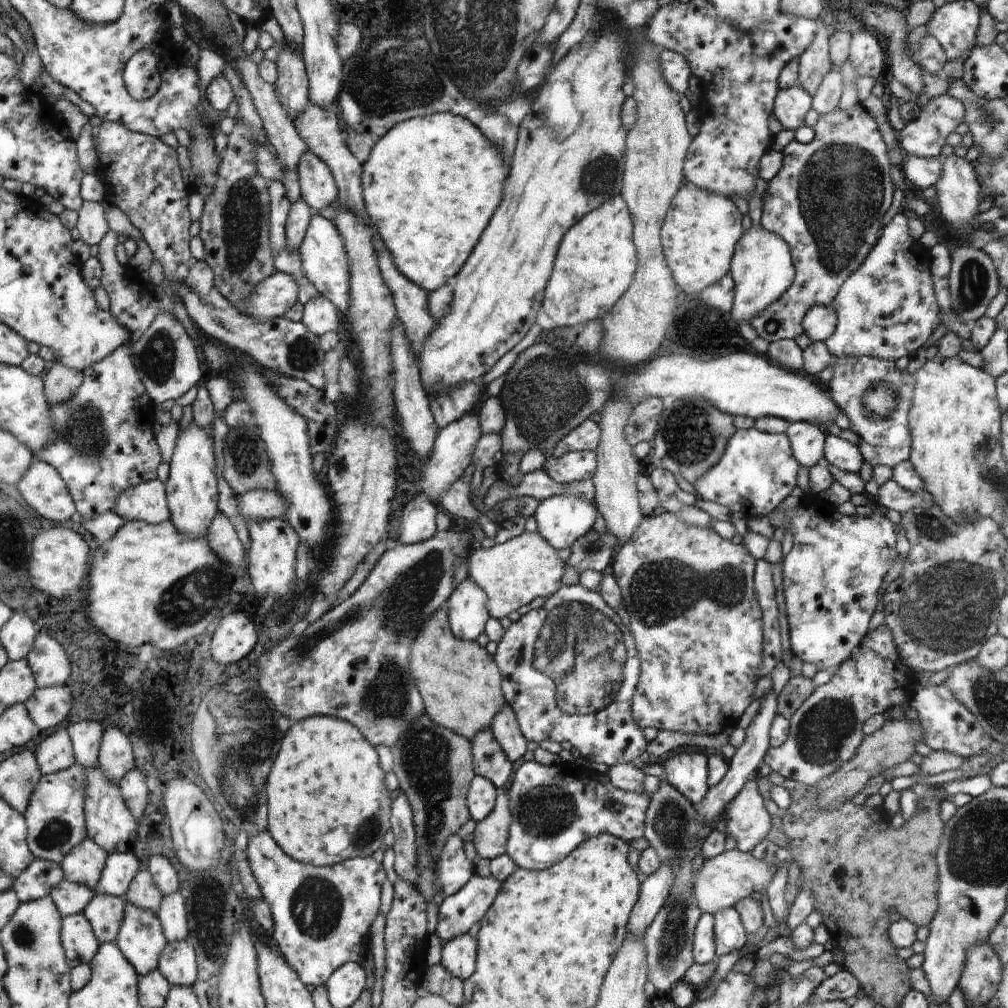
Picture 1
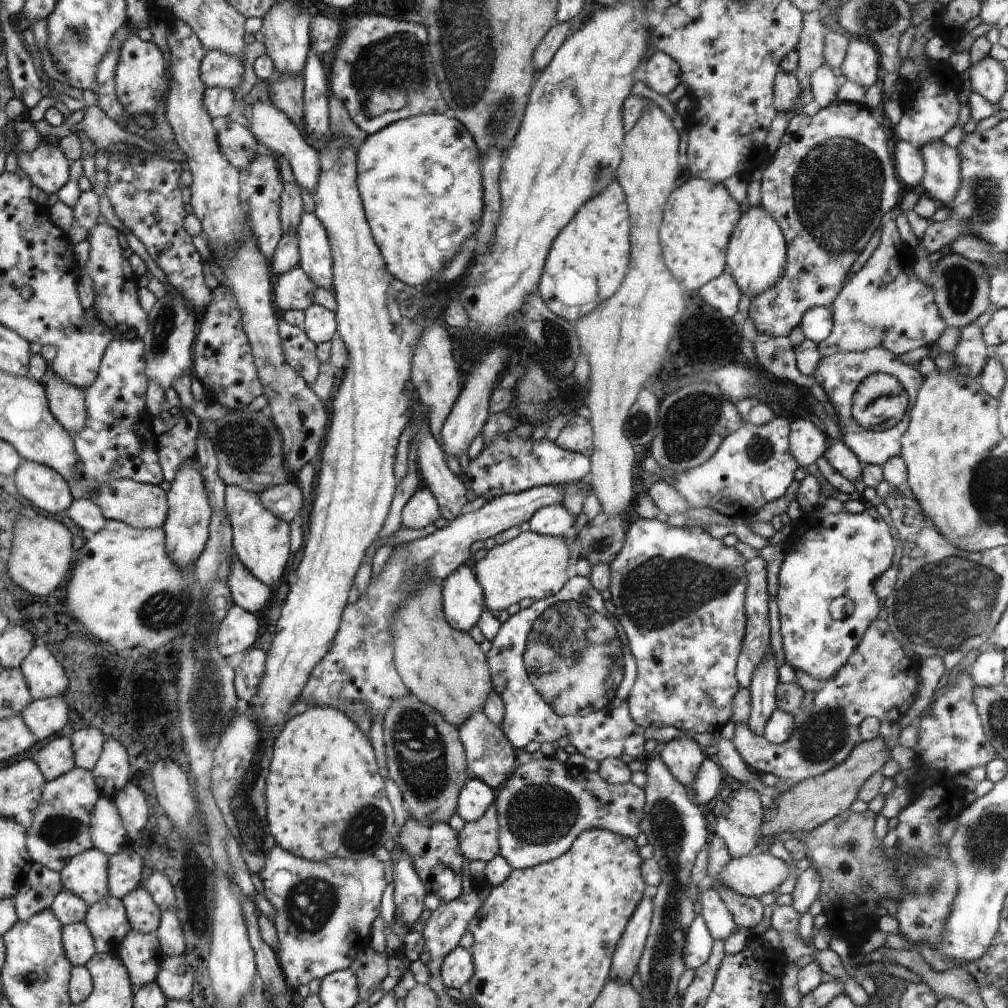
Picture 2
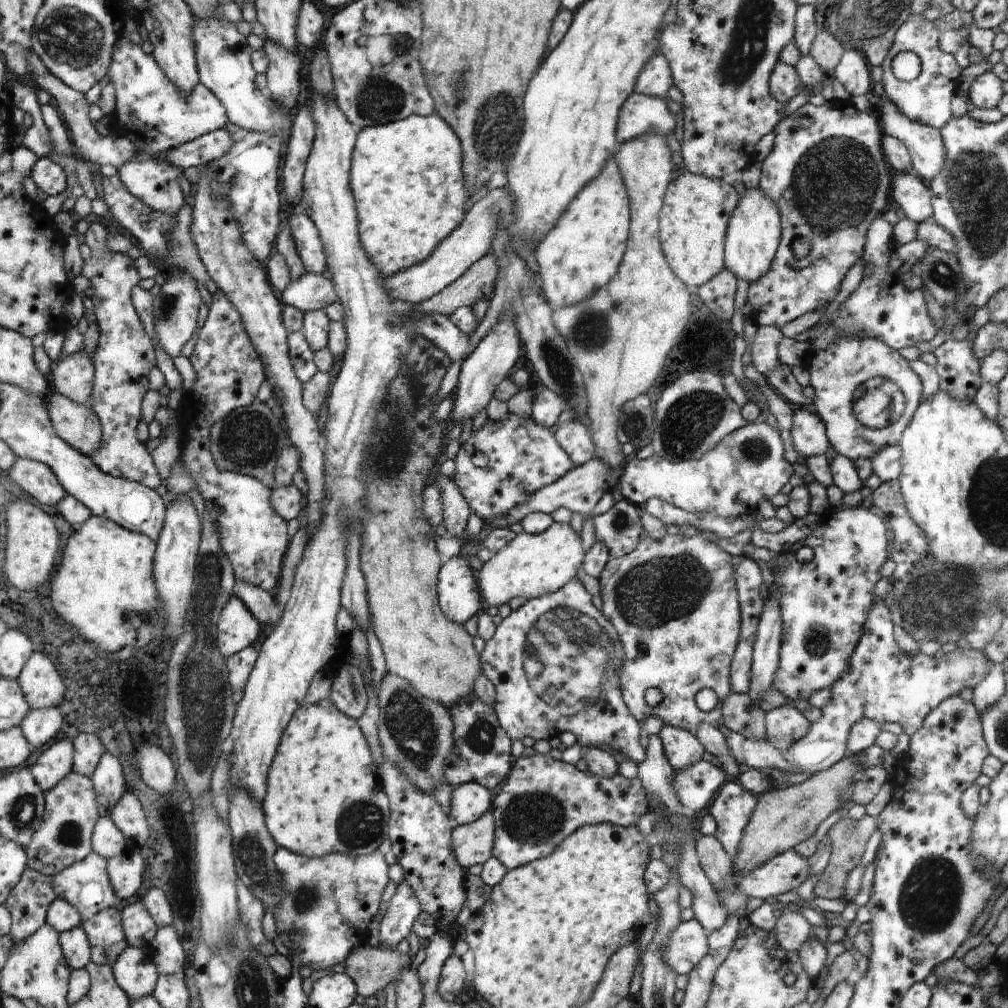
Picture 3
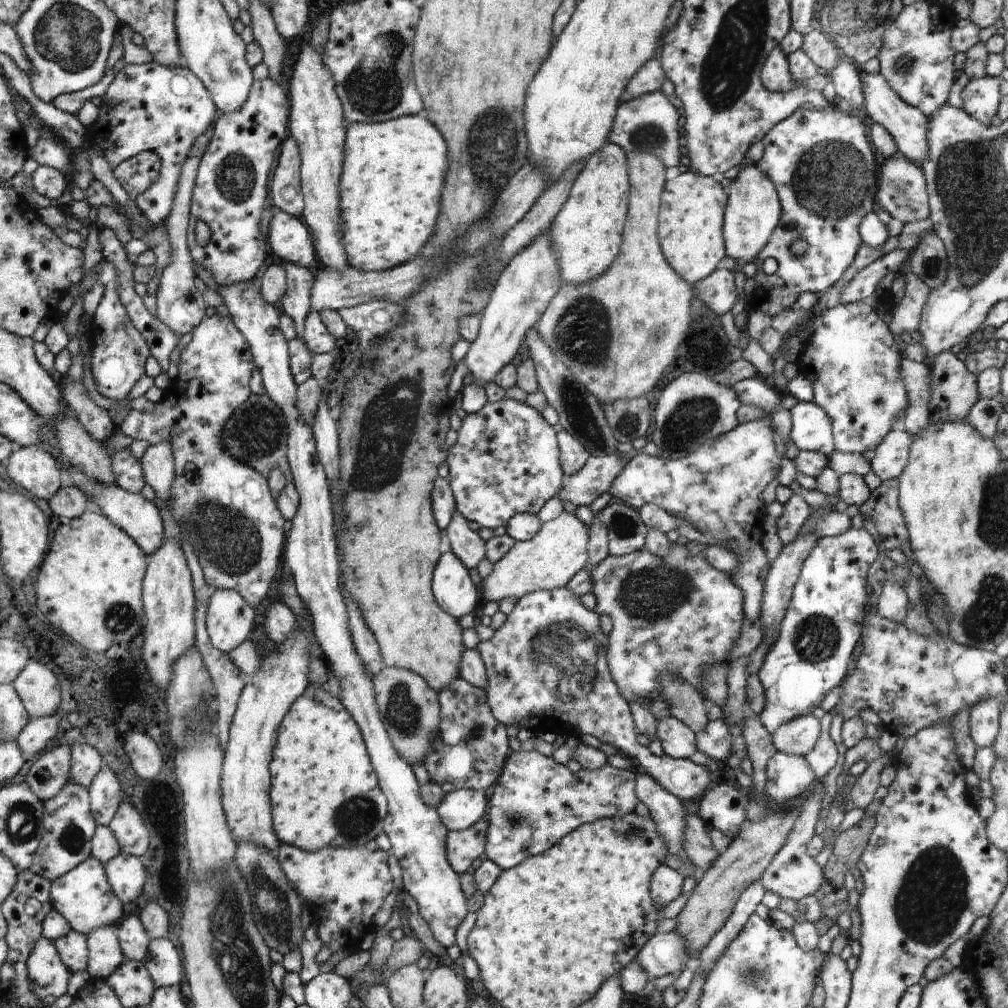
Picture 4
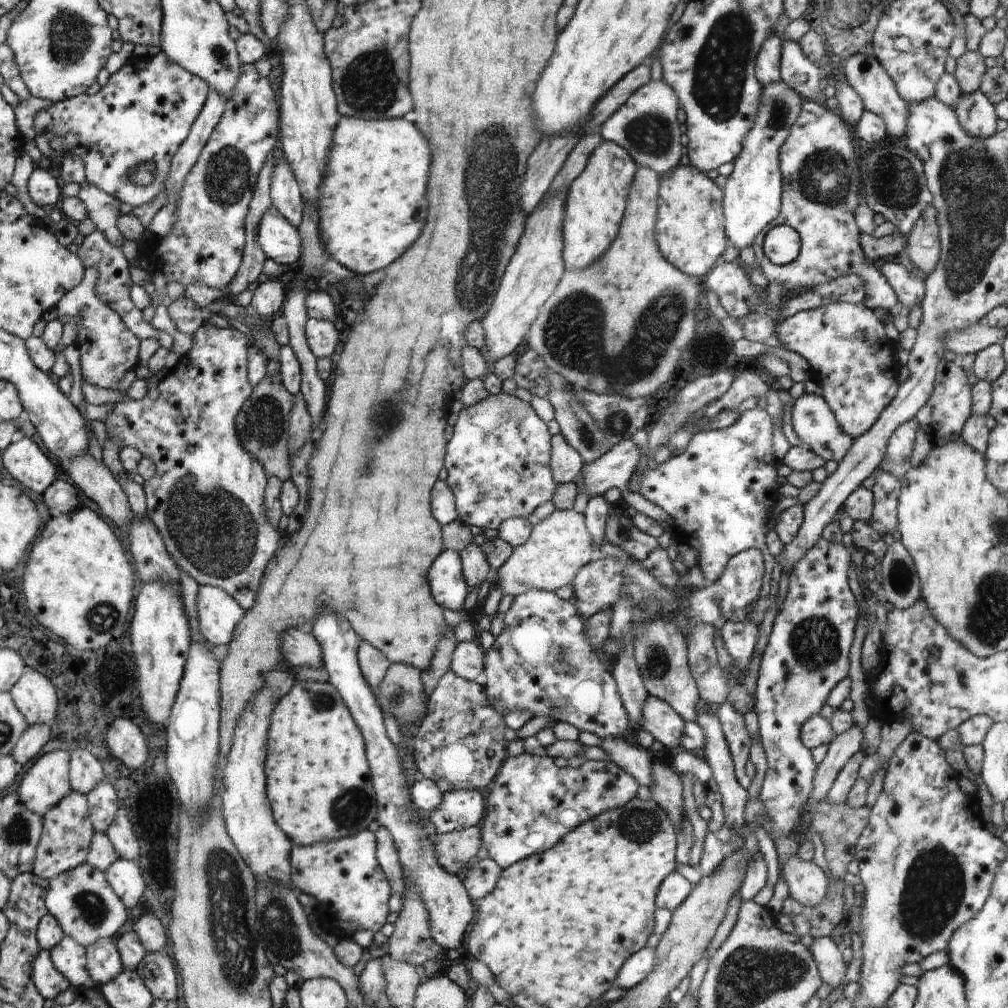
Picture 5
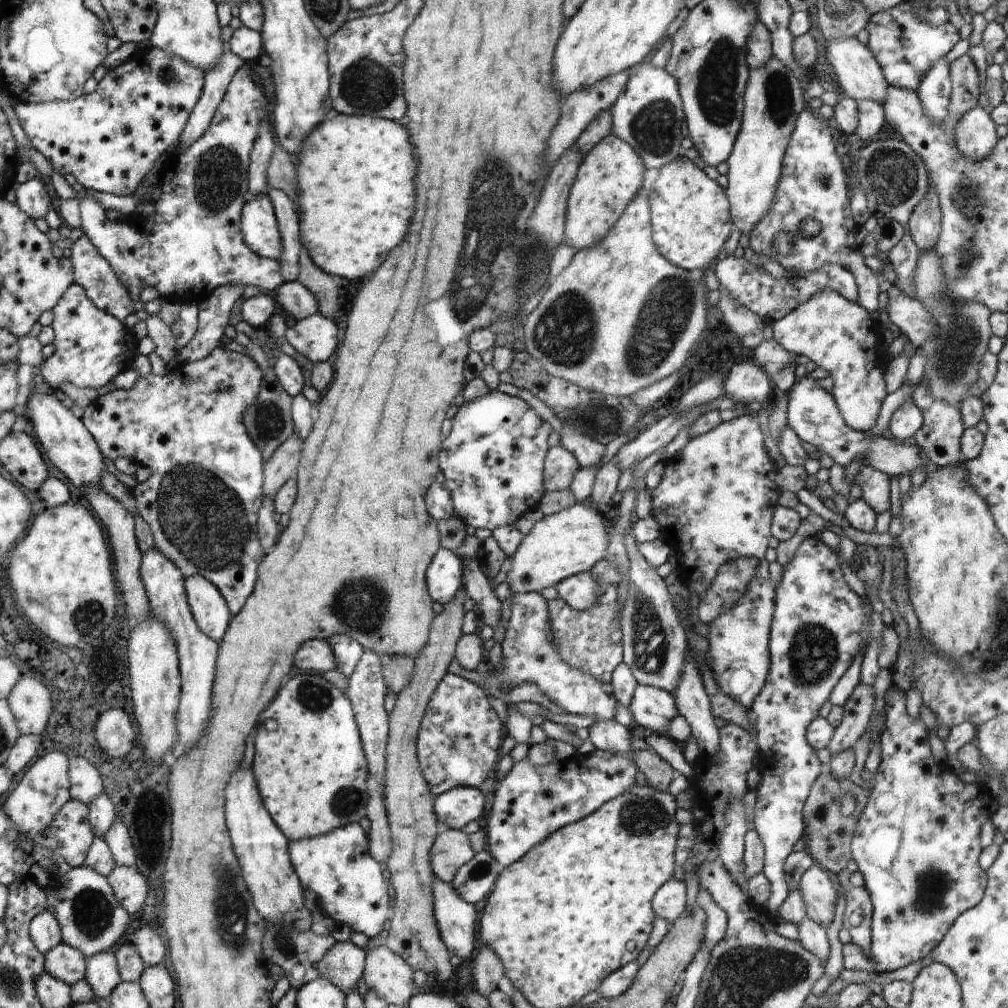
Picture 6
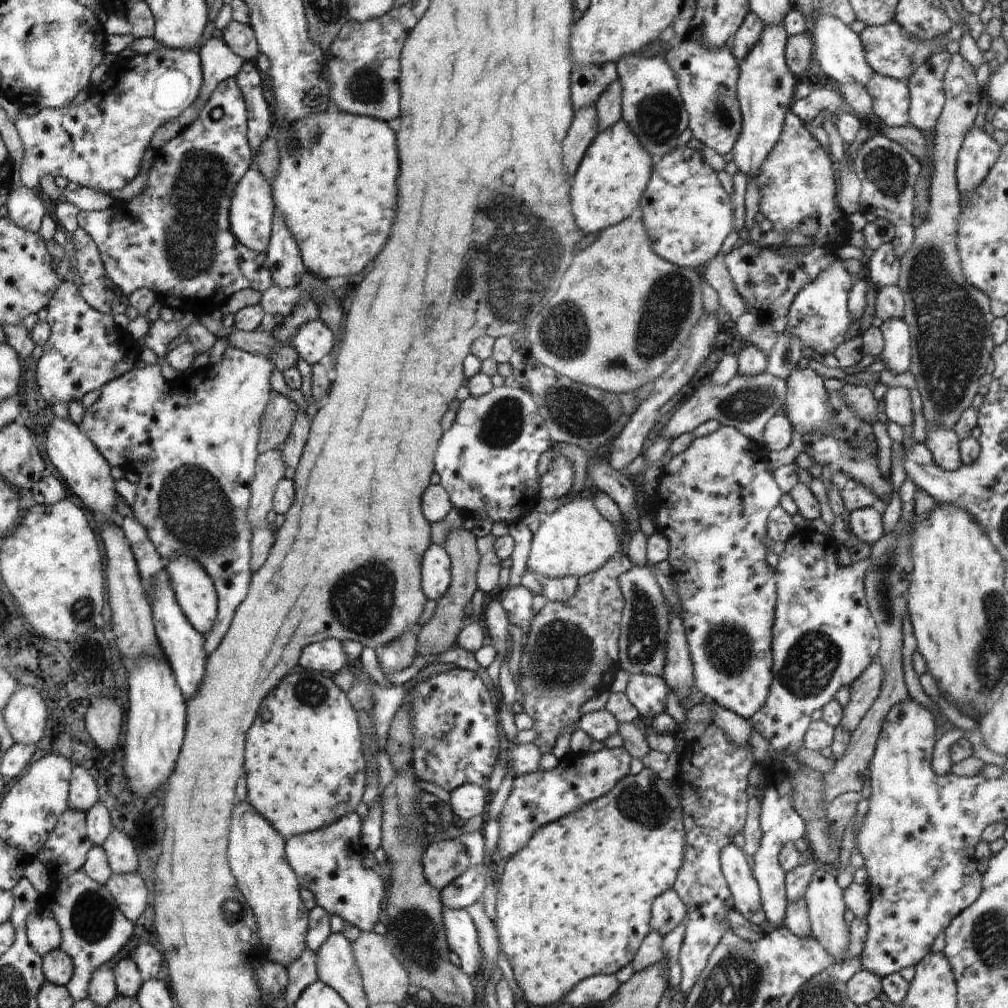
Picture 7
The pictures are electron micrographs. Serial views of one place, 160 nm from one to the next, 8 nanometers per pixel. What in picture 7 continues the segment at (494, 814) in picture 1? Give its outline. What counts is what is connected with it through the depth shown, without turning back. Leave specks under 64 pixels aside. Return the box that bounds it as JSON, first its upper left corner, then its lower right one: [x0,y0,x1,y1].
[422,839,470,890]

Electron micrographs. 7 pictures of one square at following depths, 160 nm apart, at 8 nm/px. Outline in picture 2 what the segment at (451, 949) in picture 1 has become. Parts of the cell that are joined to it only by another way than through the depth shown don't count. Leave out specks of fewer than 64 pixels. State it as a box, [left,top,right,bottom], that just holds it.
[441,946,475,988]

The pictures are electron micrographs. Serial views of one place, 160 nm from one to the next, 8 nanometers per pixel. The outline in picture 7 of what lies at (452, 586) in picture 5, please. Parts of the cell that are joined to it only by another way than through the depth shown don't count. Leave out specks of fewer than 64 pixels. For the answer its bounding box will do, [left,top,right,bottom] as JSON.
[422,543,451,600]

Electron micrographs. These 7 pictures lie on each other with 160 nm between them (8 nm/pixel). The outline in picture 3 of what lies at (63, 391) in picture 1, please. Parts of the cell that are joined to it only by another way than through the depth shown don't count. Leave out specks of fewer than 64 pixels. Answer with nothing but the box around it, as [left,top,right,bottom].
[48,393,102,457]

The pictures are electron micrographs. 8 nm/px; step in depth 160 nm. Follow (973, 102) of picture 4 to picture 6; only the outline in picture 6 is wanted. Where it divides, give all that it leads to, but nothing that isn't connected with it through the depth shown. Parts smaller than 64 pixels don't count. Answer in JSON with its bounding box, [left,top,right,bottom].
[955,105,998,161]

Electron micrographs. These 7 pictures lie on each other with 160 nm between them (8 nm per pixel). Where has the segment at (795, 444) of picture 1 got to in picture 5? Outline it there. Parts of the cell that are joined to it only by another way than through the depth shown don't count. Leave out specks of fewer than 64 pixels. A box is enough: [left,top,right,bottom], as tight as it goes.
[792,393,853,463]

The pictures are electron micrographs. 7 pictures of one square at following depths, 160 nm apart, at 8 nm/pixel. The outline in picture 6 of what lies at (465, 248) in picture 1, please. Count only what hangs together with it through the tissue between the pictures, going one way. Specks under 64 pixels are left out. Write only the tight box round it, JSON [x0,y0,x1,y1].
[297,112,418,280]

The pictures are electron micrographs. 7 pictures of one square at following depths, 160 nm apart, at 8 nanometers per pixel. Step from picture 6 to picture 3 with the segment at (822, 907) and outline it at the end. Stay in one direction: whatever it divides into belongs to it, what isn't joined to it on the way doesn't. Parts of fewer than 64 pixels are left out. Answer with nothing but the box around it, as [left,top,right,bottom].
[736,849,810,902]

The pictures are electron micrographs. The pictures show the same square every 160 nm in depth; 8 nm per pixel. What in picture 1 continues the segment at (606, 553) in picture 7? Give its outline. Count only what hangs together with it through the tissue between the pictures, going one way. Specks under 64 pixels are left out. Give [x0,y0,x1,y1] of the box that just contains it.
[466,531,564,618]

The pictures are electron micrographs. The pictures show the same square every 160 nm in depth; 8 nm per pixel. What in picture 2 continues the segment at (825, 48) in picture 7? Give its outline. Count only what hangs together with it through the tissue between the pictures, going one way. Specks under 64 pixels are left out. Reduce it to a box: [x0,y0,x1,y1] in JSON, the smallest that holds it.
[920,140,962,207]

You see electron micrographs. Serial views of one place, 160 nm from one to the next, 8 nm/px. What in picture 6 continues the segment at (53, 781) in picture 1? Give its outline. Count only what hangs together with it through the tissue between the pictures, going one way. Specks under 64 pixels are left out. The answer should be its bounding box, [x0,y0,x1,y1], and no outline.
[33,800,95,876]

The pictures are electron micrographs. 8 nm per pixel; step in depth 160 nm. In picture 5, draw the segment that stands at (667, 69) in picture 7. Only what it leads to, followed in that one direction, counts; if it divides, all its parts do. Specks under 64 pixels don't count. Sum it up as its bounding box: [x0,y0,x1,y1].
[598,79,682,175]

